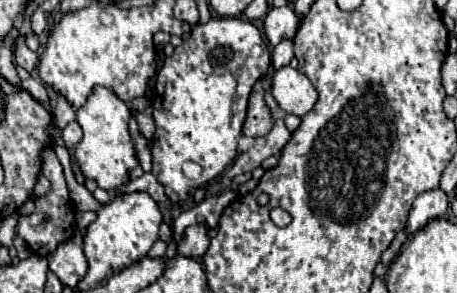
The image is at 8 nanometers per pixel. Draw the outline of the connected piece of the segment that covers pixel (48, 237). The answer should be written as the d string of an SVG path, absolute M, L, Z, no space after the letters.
M45 161L45 177L51 181L51 191L45 199L37 199L37 211L35 215L19 217L17 221L17 235L29 245L29 249L37 255L47 255L55 251L59 243L65 241L65 229L73 223L73 213L69 211L69 191L65 187L65 177L63 177L63 167L59 161Z

